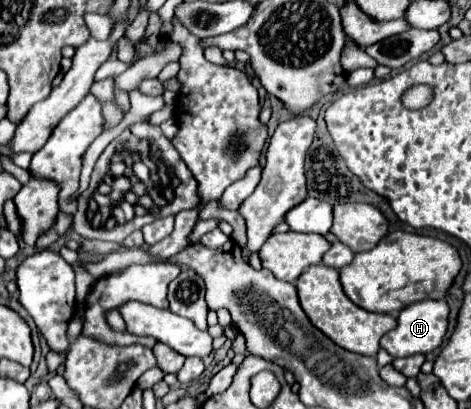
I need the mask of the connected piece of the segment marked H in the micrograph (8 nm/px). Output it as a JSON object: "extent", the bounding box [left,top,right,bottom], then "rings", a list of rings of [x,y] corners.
{"extent":[381,300,449,358],"rings":[[[445,300],[415,302],[401,310],[397,322],[399,322],[397,328],[393,332],[387,332],[381,338],[381,348],[385,348],[393,358],[403,358],[403,356],[413,356],[413,354],[429,354],[443,344],[443,338],[449,328],[449,306],[445,304]]]}

